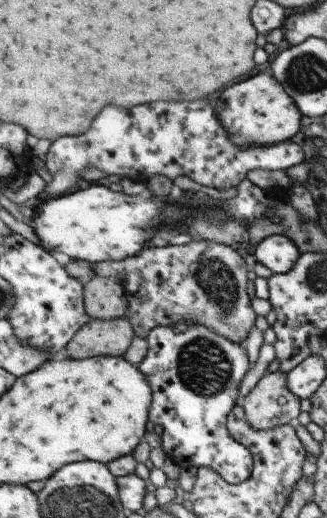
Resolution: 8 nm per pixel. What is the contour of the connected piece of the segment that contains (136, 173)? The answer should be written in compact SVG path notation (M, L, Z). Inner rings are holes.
M193 101L193 103L151 103L151 105L141 105L135 109L117 109L117 107L107 107L99 119L95 119L93 127L87 133L78 136L65 136L52 142L49 153L45 158L45 165L53 175L52 181L45 185L45 188L28 206L37 207L41 202L46 202L49 198L58 198L77 183L79 173L87 167L96 167L104 171L106 175L119 175L120 178L141 179L141 177L151 177L151 175L165 175L169 179L177 175L185 175L207 187L214 187L218 190L226 190L236 186L249 169L275 169L285 170L291 165L297 165L304 161L301 147L290 140L270 146L249 146L248 148L235 147L227 137L214 108L207 105L205 101Z

